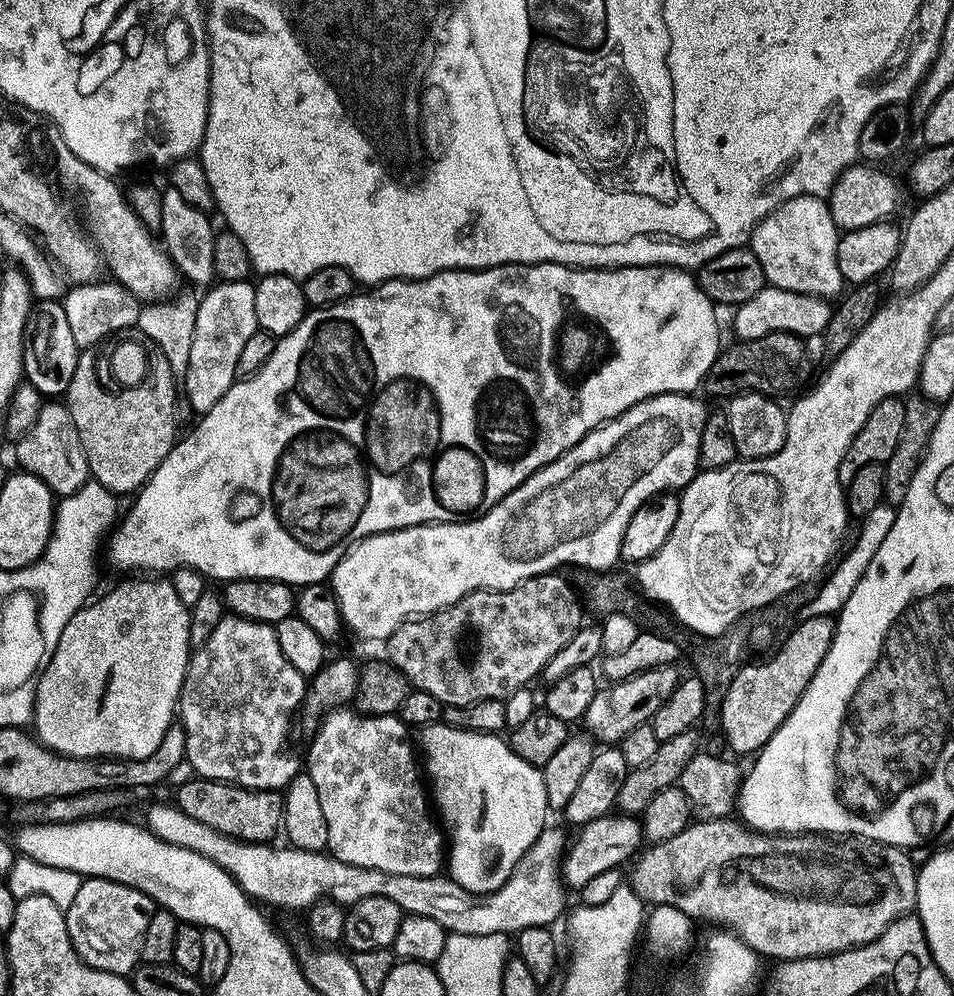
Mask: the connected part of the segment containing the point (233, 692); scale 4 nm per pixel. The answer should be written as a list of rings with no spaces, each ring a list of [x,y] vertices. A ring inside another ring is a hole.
[[[224,615],[214,626],[214,634],[191,653],[180,691],[178,724],[186,734],[187,767],[192,767],[201,780],[220,780],[255,792],[280,792],[287,788],[302,768],[301,757],[299,760],[294,753],[284,752],[284,743],[292,728],[292,715],[301,711],[305,689],[306,678],[286,662],[273,625]]]

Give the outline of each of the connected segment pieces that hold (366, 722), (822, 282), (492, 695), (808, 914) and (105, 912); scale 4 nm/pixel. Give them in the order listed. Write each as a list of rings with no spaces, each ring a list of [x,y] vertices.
[[[340,706],[330,711],[319,722],[312,737],[312,745],[308,748],[308,760],[306,756],[306,771],[310,778],[314,778],[314,786],[318,789],[318,798],[322,801],[322,814],[326,817],[326,834],[328,835],[327,851],[338,857],[342,862],[353,864],[359,868],[369,868],[370,870],[382,870],[386,875],[390,874],[410,874],[411,876],[435,876],[441,871],[446,860],[446,836],[441,825],[428,813],[430,808],[430,796],[426,791],[425,781],[416,773],[416,760],[412,757],[414,744],[408,741],[410,729],[407,724],[400,721],[399,715],[390,716],[365,716],[359,711],[348,706]]]
[[[800,195],[788,199],[764,216],[756,224],[748,244],[762,264],[765,281],[769,285],[798,294],[834,300],[846,288],[846,281],[837,266],[840,237],[840,229],[830,214],[827,201],[819,196]]]
[[[543,572],[540,576],[523,580],[510,590],[472,592],[434,613],[405,620],[387,638],[386,659],[406,674],[415,691],[434,694],[441,705],[465,708],[467,704],[483,700],[505,701],[519,688],[531,685],[531,680],[543,673],[550,658],[554,658],[554,654],[576,636],[582,627],[580,612],[582,601],[571,583],[556,572]]]
[[[725,818],[723,820],[702,820],[689,823],[682,834],[674,834],[674,838],[666,838],[666,842],[645,847],[635,861],[636,869],[630,872],[632,889],[643,900],[645,905],[655,906],[665,904],[682,910],[687,916],[697,921],[709,920],[712,926],[719,926],[733,936],[737,936],[742,943],[751,948],[757,956],[783,962],[786,960],[805,960],[815,956],[833,956],[863,944],[869,944],[879,938],[895,920],[909,915],[916,906],[916,874],[917,865],[912,863],[911,855],[903,848],[891,846],[872,846],[869,852],[863,852],[861,845],[849,842],[844,838],[829,838],[824,834],[769,834],[758,832],[745,826],[739,819]]]
[[[89,876],[81,879],[78,894],[74,894],[74,902],[70,902],[64,917],[66,930],[70,930],[70,942],[84,963],[110,974],[128,976],[141,963],[146,928],[156,911],[156,901],[142,890],[101,876]]]

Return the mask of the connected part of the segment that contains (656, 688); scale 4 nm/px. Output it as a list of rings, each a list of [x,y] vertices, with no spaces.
[[[667,664],[609,683],[609,688],[597,687],[590,706],[586,706],[582,721],[583,727],[588,727],[587,735],[600,742],[619,742],[626,734],[630,734],[630,730],[634,730],[634,726],[649,723],[658,706],[662,706],[662,702],[666,702],[666,698],[670,698],[670,694],[674,694],[674,690],[680,685],[682,673],[678,669],[676,664]]]

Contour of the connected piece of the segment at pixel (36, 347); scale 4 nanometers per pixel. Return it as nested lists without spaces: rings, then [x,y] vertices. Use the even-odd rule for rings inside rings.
[[[54,298],[39,301],[34,310],[29,338],[25,341],[24,374],[27,383],[38,389],[43,397],[56,398],[58,394],[63,395],[77,369],[79,353],[63,303]]]

